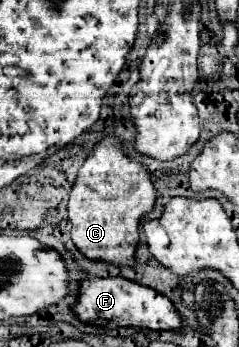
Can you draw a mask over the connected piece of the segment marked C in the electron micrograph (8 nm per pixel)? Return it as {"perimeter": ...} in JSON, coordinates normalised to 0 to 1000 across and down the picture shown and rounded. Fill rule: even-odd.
{"perimeter":[[[490,392],[423,403],[331,484],[289,559],[289,640],[305,703],[381,749],[439,749],[490,767],[548,767],[582,703],[582,628],[640,605],[657,548],[598,473],[523,444]]]}

